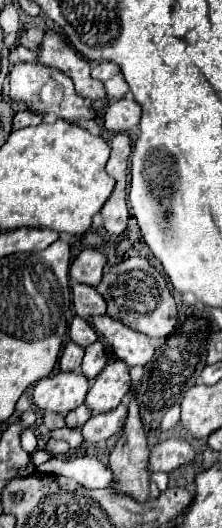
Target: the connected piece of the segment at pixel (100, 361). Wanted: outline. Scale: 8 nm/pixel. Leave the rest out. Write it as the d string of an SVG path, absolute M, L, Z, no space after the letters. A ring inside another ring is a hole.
M100 341L92 343L90 347L86 347L86 355L84 355L84 361L82 361L82 373L92 381L106 365L106 351L104 351L104 345Z

